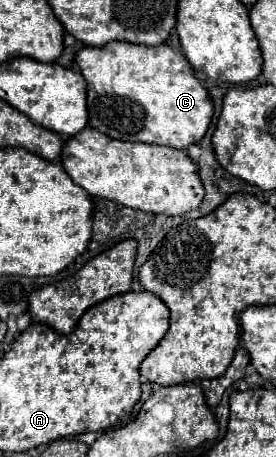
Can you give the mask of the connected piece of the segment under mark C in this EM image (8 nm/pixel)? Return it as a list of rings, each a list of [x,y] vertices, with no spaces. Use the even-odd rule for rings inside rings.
[[[111,41],[103,47],[85,47],[75,57],[81,73],[87,81],[87,109],[89,123],[97,131],[105,133],[111,139],[121,141],[141,141],[169,145],[175,149],[187,149],[193,143],[199,143],[209,129],[213,117],[213,101],[201,81],[195,77],[193,67],[183,53],[171,49],[169,45],[145,47],[125,41]]]

